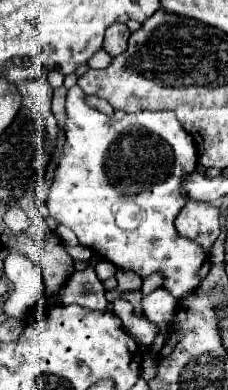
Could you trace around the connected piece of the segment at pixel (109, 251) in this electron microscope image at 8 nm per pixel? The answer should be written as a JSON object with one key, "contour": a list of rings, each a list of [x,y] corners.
{"contour":[[[72,86],[66,94],[66,124],[64,124],[64,132],[66,132],[66,142],[64,142],[64,148],[62,148],[62,154],[60,154],[60,160],[58,160],[58,168],[54,170],[54,182],[52,186],[48,188],[48,198],[46,198],[46,208],[48,208],[48,214],[52,218],[58,220],[58,224],[64,224],[68,226],[76,238],[80,240],[82,246],[94,250],[98,256],[102,256],[104,260],[112,262],[116,268],[122,268],[122,270],[130,270],[130,272],[136,272],[138,276],[146,278],[148,274],[152,272],[164,272],[166,280],[164,280],[164,286],[172,292],[174,298],[184,298],[188,296],[190,292],[194,292],[198,286],[200,286],[200,280],[196,276],[196,270],[200,268],[200,264],[210,256],[208,250],[204,250],[204,246],[192,242],[190,238],[184,238],[176,232],[176,226],[174,226],[174,220],[176,216],[180,214],[180,210],[186,206],[188,202],[188,196],[184,194],[184,180],[188,174],[192,174],[196,170],[196,164],[198,164],[198,154],[196,154],[196,142],[192,142],[192,136],[182,128],[182,124],[178,122],[176,114],[172,112],[138,112],[138,114],[126,114],[124,116],[124,124],[102,114],[102,112],[96,112],[94,108],[90,108],[86,102],[84,102],[84,92],[80,90],[80,86]]]}

